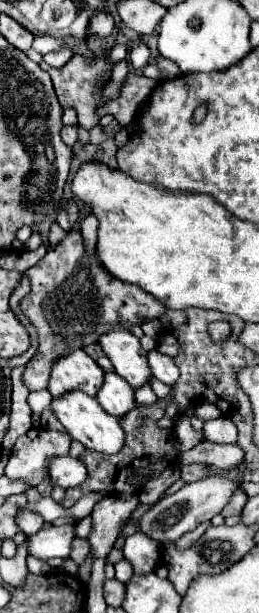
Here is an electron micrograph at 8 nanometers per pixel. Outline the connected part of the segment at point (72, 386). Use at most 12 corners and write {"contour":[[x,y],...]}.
{"contour":[[83,350],[59,358],[49,392],[97,396],[105,372]]}

